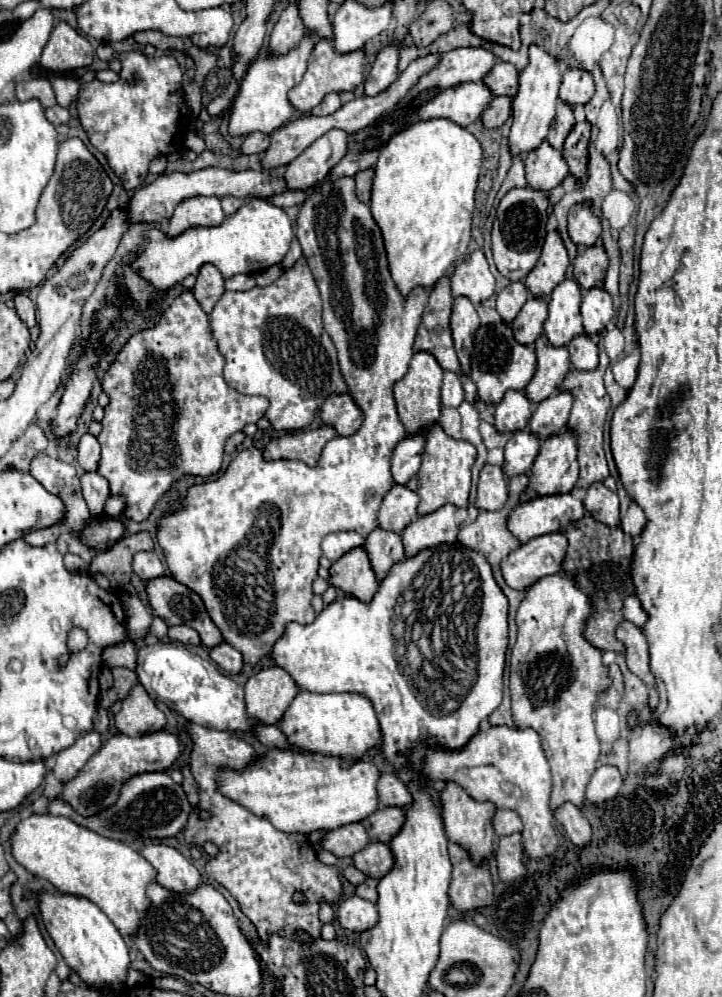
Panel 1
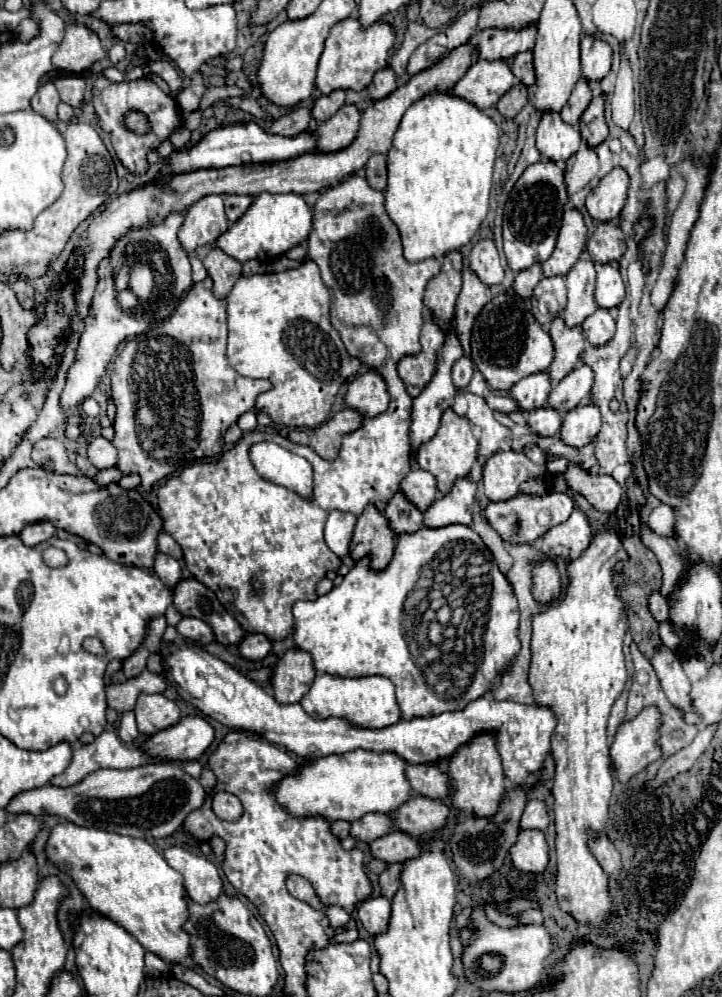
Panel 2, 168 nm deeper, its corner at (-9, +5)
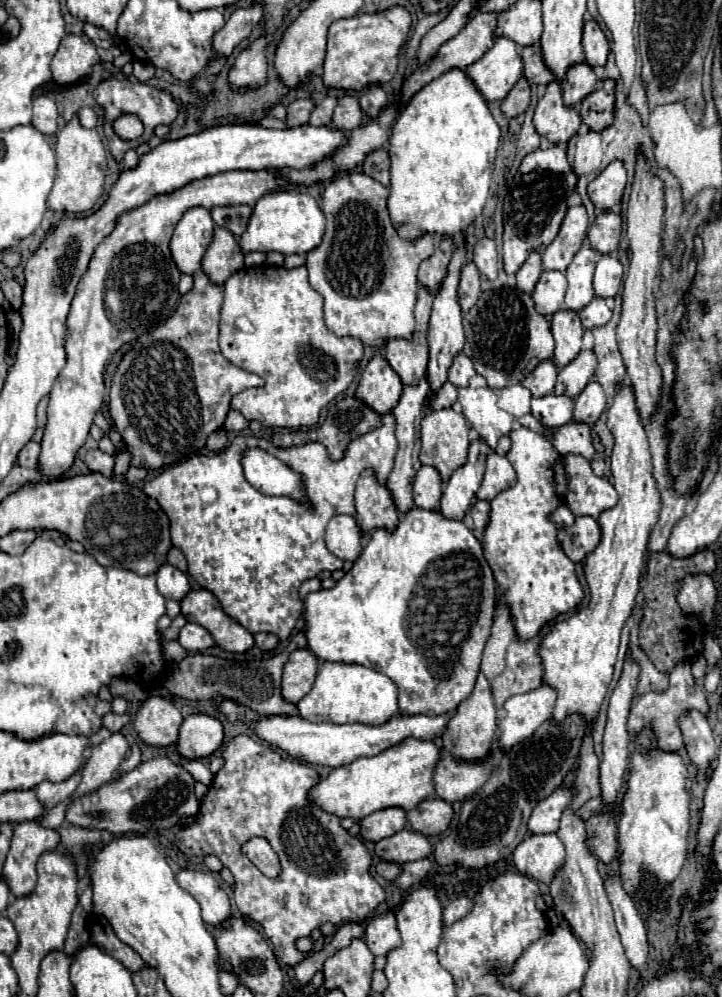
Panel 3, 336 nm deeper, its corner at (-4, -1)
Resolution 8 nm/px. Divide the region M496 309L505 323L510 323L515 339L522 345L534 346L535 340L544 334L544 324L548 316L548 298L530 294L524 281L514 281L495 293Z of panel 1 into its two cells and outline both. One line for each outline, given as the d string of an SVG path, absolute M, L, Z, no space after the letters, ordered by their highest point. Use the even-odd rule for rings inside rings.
M514 281L501 288L500 292L495 293L496 309L505 323L512 323L517 317L523 304L527 301L530 292L524 281Z
M529 294L523 308L511 323L515 339L522 345L534 346L535 340L544 334L547 316L548 298Z

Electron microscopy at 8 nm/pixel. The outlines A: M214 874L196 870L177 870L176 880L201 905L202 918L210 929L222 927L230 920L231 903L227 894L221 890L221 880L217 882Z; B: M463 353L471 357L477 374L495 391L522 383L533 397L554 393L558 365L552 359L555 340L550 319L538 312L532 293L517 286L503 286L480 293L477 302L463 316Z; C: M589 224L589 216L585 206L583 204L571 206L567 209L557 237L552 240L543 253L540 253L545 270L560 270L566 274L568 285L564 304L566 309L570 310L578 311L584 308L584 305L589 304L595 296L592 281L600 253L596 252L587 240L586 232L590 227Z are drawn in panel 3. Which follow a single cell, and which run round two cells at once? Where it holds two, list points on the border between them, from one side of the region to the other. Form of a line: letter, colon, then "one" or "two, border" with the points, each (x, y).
A: one
B: two, border (551, 357), (548, 356), (543, 359), (522, 380), (522, 383)
C: two, border (586, 239), (574, 253), (564, 271)

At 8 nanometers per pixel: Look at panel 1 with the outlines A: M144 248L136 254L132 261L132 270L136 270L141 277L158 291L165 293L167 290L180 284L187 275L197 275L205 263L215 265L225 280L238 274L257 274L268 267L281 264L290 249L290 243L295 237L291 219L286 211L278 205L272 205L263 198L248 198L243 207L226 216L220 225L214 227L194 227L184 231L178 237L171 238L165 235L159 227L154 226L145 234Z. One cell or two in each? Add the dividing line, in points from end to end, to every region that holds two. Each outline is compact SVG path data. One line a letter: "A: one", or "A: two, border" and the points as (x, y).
A: one

